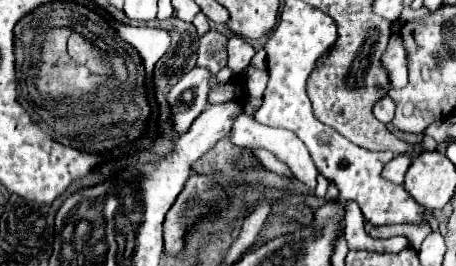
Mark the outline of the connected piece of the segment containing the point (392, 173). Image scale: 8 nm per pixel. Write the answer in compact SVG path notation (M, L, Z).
M396 154L392 158L392 162L386 164L382 176L388 178L388 180L392 180L392 182L396 182L396 184L402 184L404 182L404 174L406 174L406 170L408 170L410 164L412 164L412 160L406 154Z

